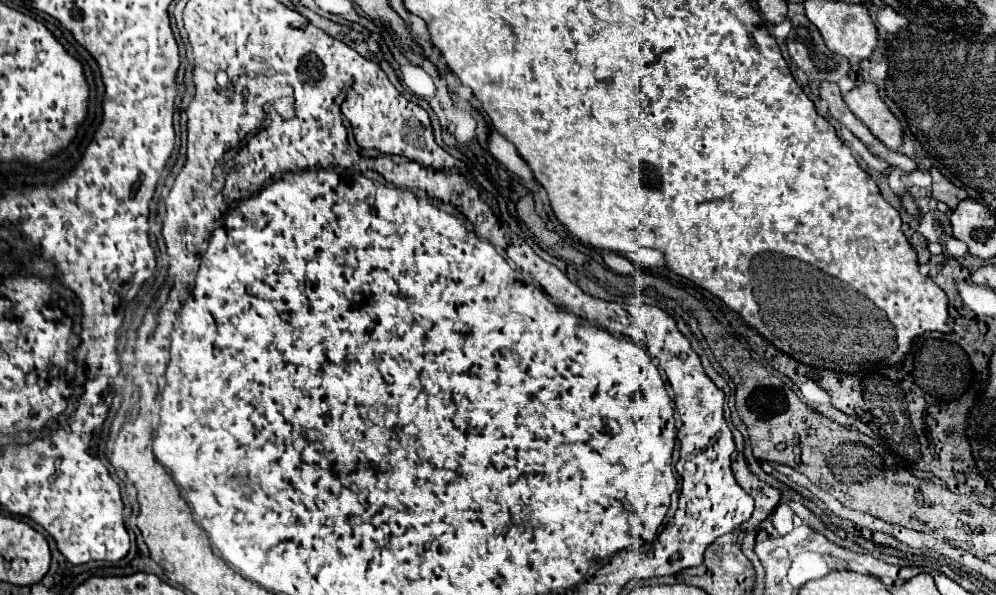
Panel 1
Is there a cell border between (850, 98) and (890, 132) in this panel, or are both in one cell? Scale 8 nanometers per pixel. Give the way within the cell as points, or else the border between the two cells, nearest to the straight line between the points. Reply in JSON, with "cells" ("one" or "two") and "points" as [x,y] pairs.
{"cells":"one","points":[[892,120]]}

